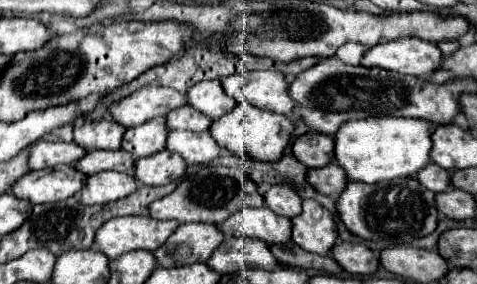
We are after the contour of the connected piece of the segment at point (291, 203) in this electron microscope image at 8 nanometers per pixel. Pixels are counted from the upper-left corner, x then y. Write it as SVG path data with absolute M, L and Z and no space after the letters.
M276 183L270 187L268 193L264 193L264 199L268 199L268 207L276 211L278 215L296 217L302 211L302 197L288 187L286 183Z

